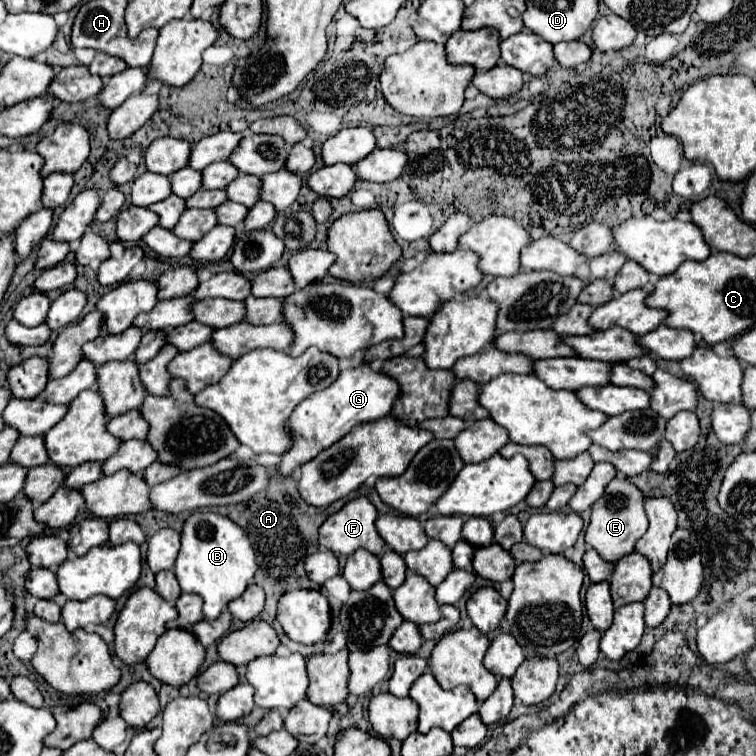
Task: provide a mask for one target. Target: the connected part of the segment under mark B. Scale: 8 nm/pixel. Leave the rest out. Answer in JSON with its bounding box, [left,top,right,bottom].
[174,511,258,621]

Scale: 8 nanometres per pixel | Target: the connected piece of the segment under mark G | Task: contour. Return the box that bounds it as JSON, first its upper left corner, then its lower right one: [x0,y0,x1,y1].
[278,365,398,477]

